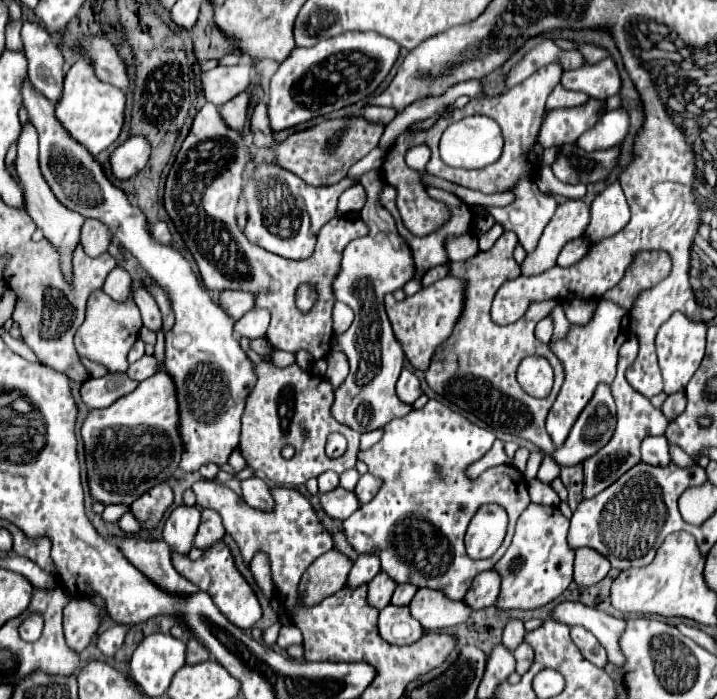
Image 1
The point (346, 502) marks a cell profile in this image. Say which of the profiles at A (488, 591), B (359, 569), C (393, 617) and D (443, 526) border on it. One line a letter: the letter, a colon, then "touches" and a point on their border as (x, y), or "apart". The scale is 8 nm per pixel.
A: apart
B: apart
C: apart
D: touches (353, 513)

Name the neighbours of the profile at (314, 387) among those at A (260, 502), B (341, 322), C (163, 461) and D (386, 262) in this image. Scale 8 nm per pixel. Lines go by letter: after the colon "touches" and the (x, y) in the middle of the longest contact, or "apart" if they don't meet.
A: touches (265, 479)
B: apart
C: apart
D: touches (339, 421)

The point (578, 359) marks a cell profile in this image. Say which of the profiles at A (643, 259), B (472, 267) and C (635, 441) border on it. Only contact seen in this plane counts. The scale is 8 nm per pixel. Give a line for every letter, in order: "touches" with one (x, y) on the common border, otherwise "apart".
A: touches (615, 303)
B: touches (556, 396)
C: touches (618, 358)

